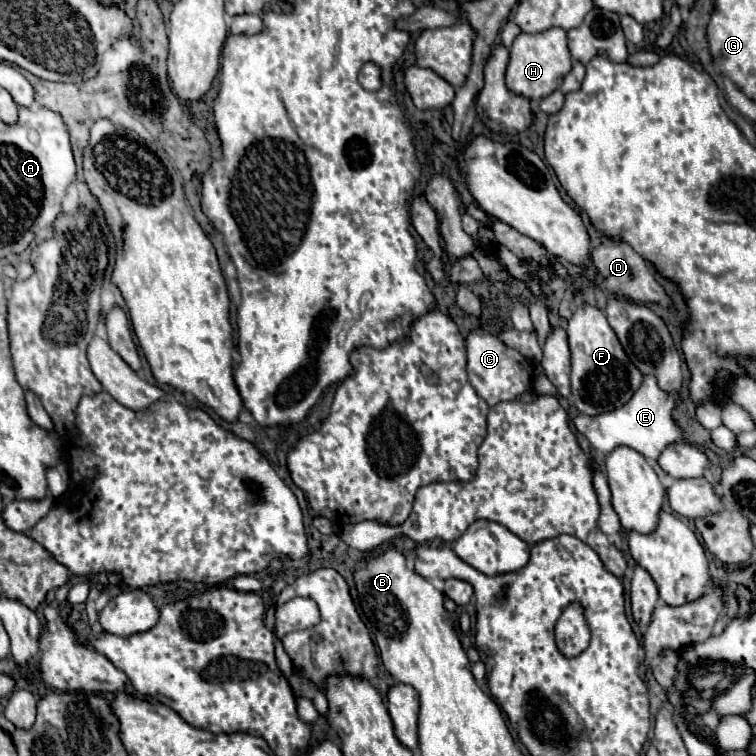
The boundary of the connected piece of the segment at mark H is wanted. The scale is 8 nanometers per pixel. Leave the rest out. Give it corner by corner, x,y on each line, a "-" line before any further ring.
548,28
538,34
518,34
510,48
510,62
506,68
506,86
518,96
530,100
542,100
560,88
564,76
572,68
572,56
566,46
564,28

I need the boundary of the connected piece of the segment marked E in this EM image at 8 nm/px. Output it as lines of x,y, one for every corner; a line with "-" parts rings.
644,376
640,388
634,392
634,396
618,410
612,410
608,414
598,414
598,416
576,416
574,426
578,432
582,432
594,450
600,450
604,454
610,454
616,446
626,444
632,446
636,452
644,454
646,458
658,458
662,450
670,444
684,444
684,432
674,420
674,408
678,408
678,400
674,394
664,392
656,378

